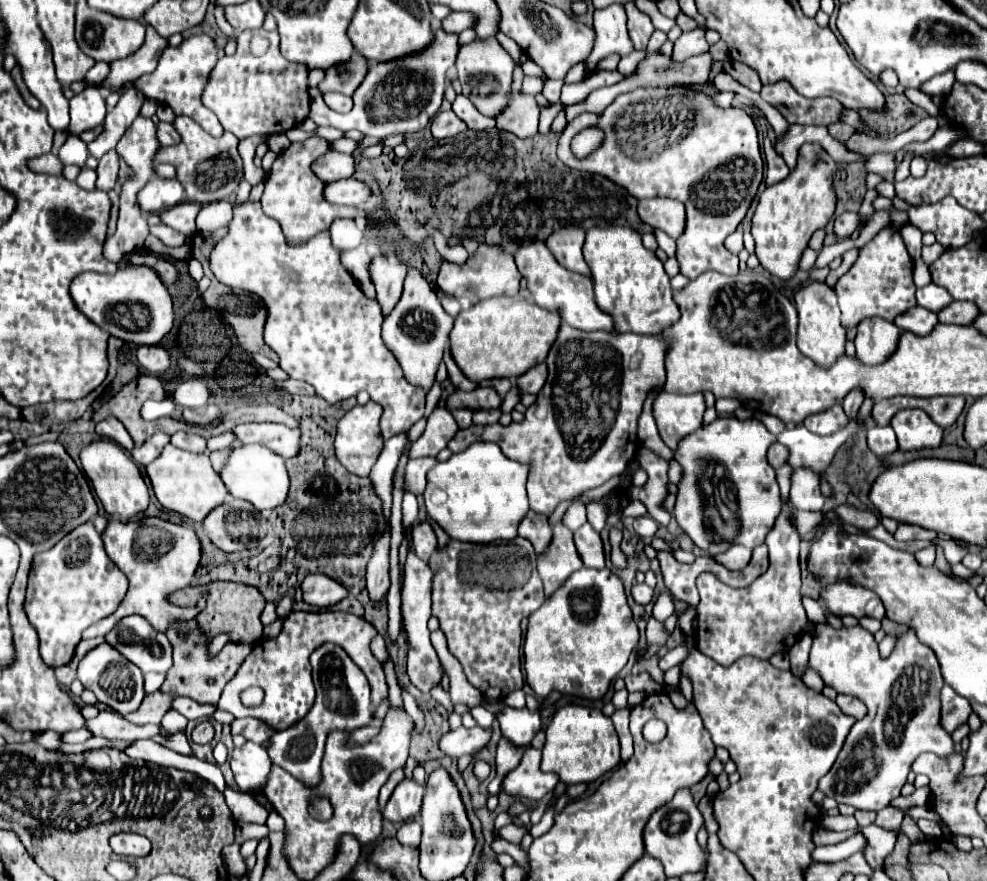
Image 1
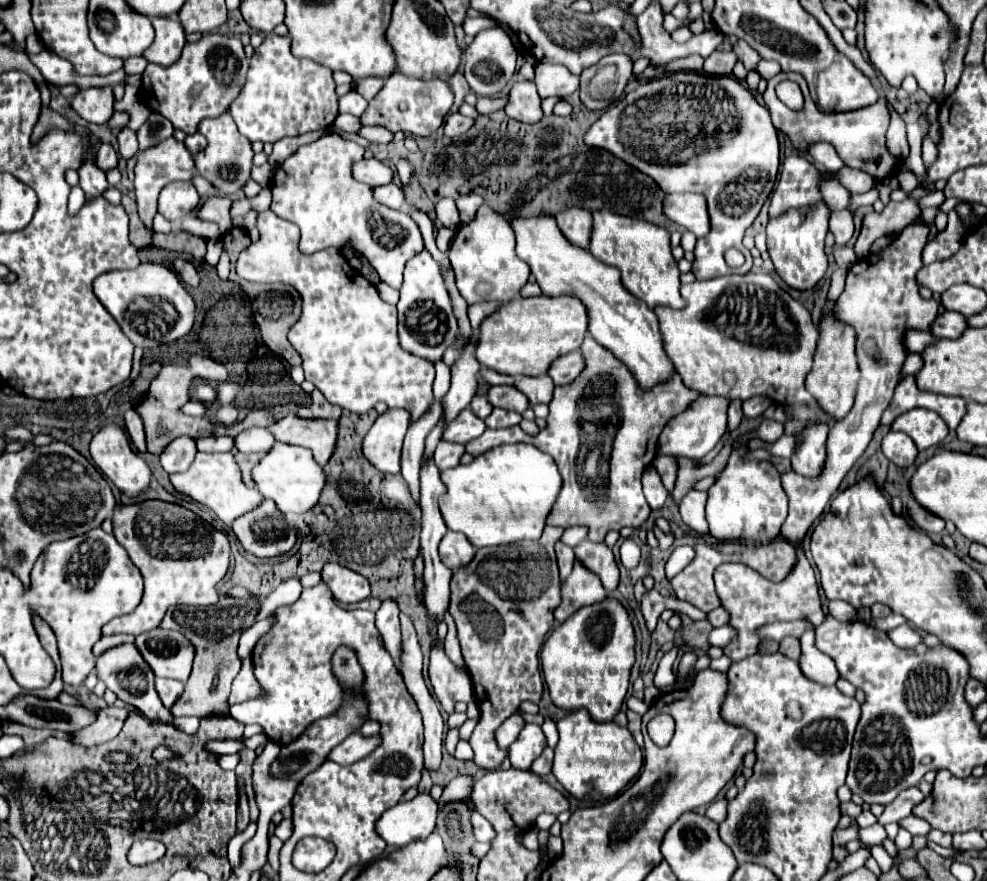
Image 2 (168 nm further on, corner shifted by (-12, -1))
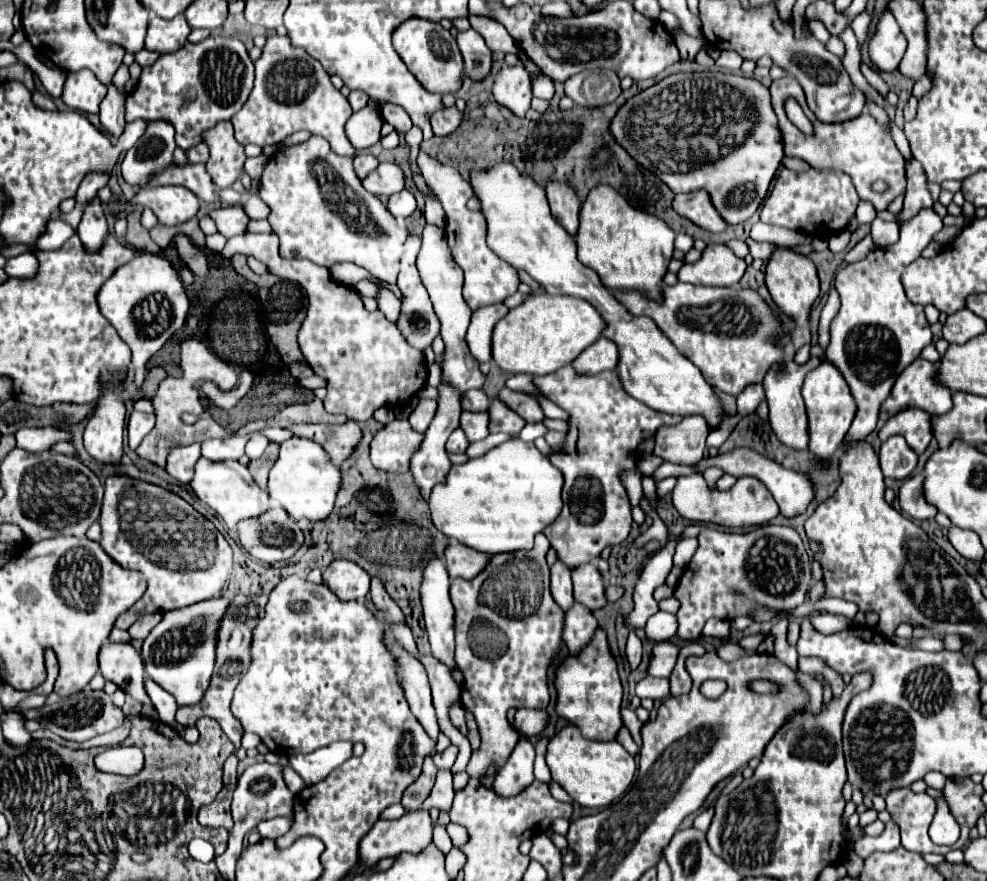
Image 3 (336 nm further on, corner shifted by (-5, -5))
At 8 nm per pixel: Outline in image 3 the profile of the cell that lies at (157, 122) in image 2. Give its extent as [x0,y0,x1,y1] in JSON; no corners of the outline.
[121,121,175,185]

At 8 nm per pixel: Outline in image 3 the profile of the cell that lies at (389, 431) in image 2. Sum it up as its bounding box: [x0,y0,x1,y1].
[371,419,423,473]

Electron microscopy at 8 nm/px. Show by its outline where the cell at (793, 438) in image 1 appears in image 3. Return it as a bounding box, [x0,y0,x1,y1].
[879,359,953,421]

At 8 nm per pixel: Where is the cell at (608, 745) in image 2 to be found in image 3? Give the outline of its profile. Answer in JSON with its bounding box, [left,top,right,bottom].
[547,725,635,809]

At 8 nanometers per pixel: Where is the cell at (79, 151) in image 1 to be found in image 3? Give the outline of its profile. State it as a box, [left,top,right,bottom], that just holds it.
[77,197,109,253]

